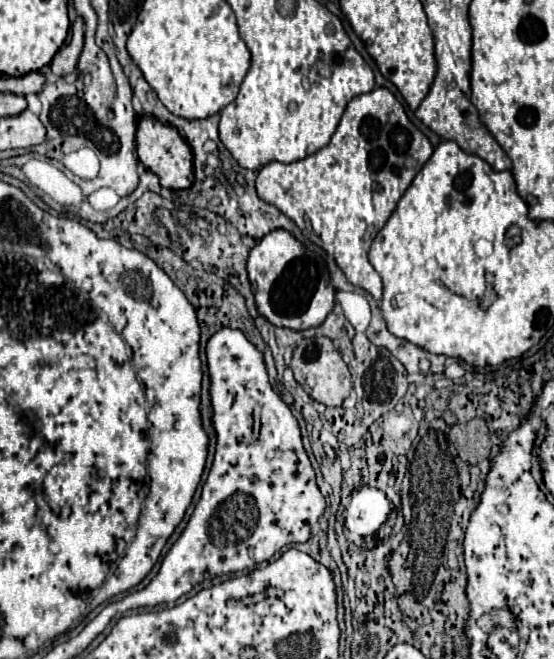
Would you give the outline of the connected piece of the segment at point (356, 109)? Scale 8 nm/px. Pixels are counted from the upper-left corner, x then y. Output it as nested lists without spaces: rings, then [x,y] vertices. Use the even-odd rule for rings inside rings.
[[[376,88],[368,94],[356,96],[348,104],[328,146],[320,148],[316,154],[298,162],[266,164],[258,172],[256,190],[262,200],[266,200],[268,204],[274,204],[282,214],[294,220],[296,226],[310,242],[314,242],[320,248],[324,248],[324,244],[332,244],[336,264],[340,266],[348,282],[366,290],[376,302],[380,302],[382,280],[378,272],[372,268],[372,264],[368,262],[368,250],[372,246],[374,236],[384,228],[398,200],[402,198],[402,194],[412,184],[414,176],[428,162],[430,156],[432,156],[430,140],[408,120],[404,106],[396,100],[396,96],[390,90]]]

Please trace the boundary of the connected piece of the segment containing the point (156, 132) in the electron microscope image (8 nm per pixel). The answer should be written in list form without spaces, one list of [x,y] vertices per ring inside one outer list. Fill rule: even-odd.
[[[142,116],[138,120],[136,132],[136,152],[140,162],[160,178],[160,184],[170,190],[188,190],[194,184],[194,168],[192,168],[192,150],[186,140],[178,134],[178,130],[170,124],[162,124],[154,116]]]

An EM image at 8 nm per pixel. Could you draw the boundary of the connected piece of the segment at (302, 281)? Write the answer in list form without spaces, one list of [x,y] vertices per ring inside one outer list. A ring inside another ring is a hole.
[[[274,230],[266,234],[248,258],[248,276],[254,284],[256,308],[274,326],[290,330],[306,330],[320,326],[334,306],[336,290],[326,272],[322,256],[304,248],[290,232]]]

